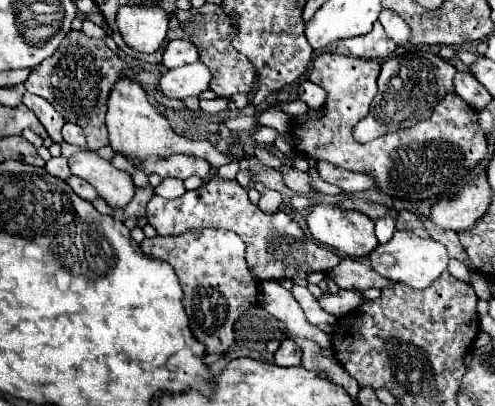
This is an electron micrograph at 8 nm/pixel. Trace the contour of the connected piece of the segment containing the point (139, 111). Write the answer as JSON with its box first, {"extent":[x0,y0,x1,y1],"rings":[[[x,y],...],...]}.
{"extent":[106,80,231,170],"rings":[[[118,80],[110,92],[108,98],[108,112],[106,112],[106,126],[108,126],[108,134],[110,134],[110,146],[116,154],[122,154],[132,168],[140,170],[142,164],[150,158],[150,156],[158,156],[158,158],[168,158],[174,154],[188,154],[198,158],[206,159],[211,167],[219,168],[231,161],[231,158],[219,153],[206,140],[192,140],[186,136],[180,136],[172,130],[172,126],[168,124],[166,116],[162,116],[150,102],[148,96],[144,92],[144,88],[130,80]]]}

